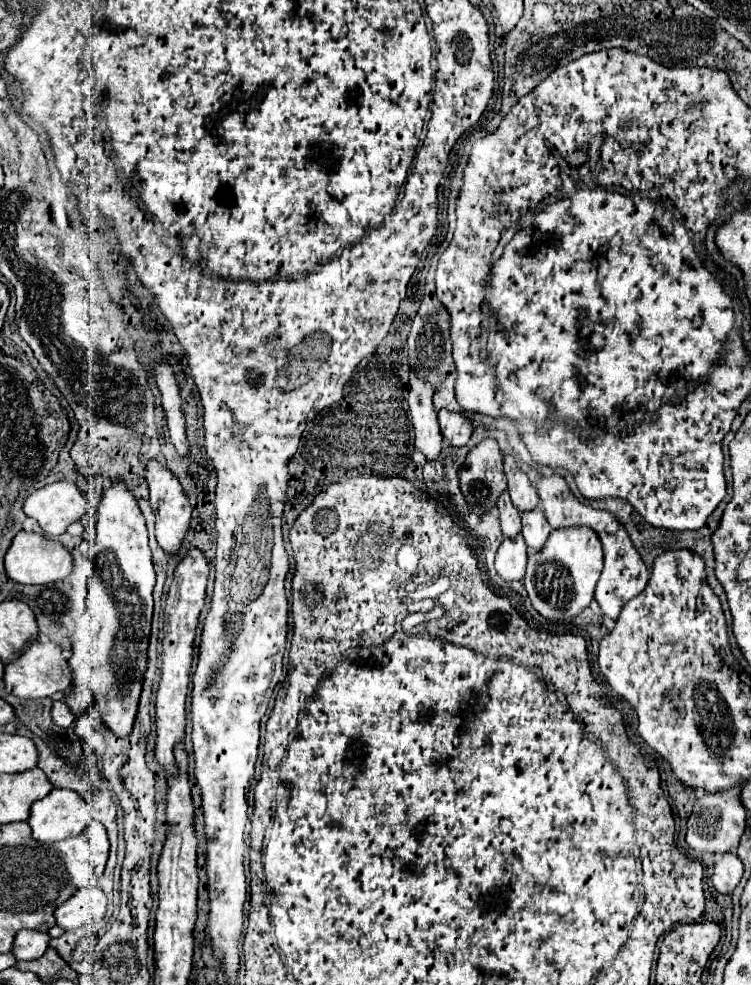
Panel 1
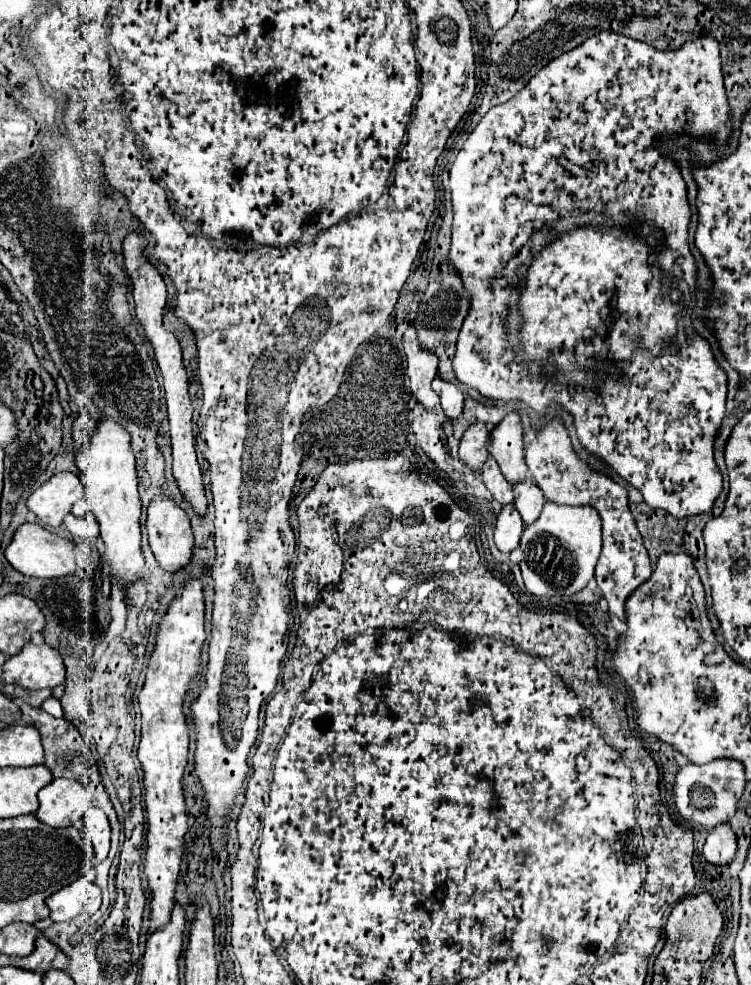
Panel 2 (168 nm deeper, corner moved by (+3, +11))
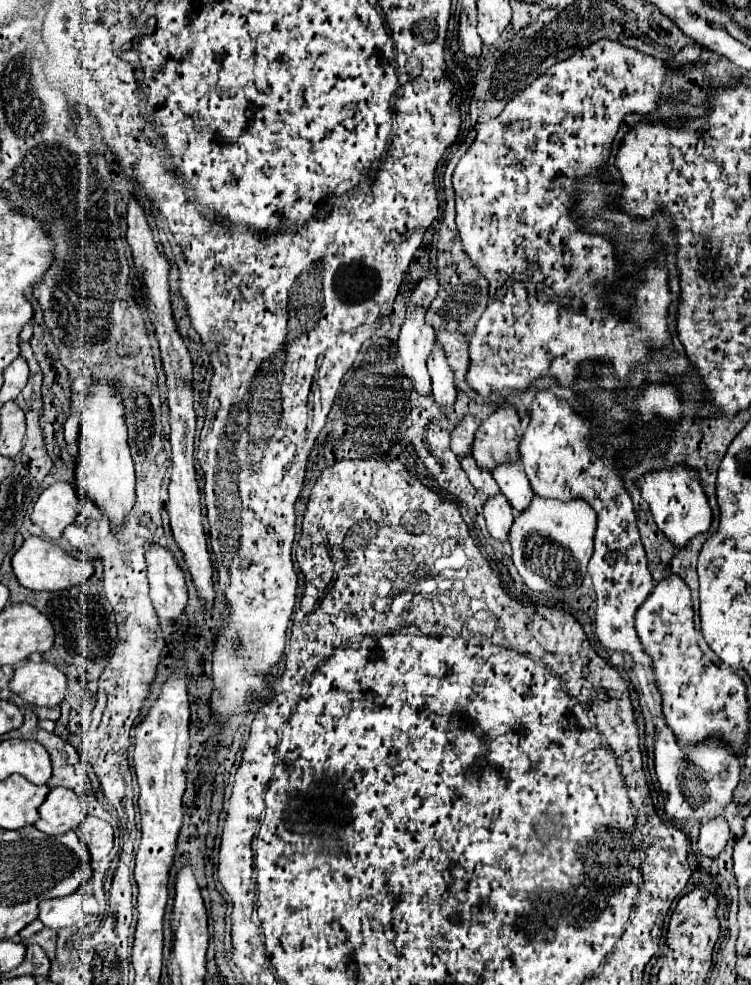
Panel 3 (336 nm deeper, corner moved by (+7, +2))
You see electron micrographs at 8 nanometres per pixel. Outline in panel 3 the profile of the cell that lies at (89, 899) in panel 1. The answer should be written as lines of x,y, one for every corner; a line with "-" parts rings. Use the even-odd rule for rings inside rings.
77,890
65,898
53,898
53,900
43,900
39,904
39,920
53,930
65,928
65,926
83,926
91,924
99,914
97,900
83,892

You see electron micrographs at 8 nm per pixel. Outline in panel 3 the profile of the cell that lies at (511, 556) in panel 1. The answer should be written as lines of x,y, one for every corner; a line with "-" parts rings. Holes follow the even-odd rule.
497,494
493,498
487,498
487,502
483,504
483,516
487,520
487,530
495,540
507,540
509,536
509,528
513,524
513,506
509,504
509,500
505,500
505,496

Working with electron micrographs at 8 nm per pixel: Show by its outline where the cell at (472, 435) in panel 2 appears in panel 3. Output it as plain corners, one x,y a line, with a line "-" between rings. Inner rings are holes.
463,416
455,428
451,430
451,450
463,458
463,456
469,456
471,454
471,444
473,444
473,434
477,430
479,422
473,418
473,416

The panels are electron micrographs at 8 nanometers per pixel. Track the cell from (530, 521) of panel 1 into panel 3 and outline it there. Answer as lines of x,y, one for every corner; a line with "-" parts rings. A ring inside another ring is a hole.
521,462
501,464
501,466
493,468
493,478
497,480
501,492
507,496
507,500
511,502
515,512
523,512
529,506
531,498
535,496
529,486
529,480
521,468

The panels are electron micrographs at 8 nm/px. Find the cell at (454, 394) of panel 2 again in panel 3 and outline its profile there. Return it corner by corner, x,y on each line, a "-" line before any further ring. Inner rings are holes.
437,342
433,344
433,352
429,354
427,368
429,368
429,376
431,376
431,392
437,400
437,404
453,406
455,396
457,396
453,370
449,368
449,364
445,360
445,352
443,352
441,344
437,344

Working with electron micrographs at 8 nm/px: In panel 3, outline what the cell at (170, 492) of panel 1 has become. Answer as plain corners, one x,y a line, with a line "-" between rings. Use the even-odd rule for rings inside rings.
161,546
149,548
147,564
153,608
161,624
173,624
187,604
185,574
181,572
173,554

